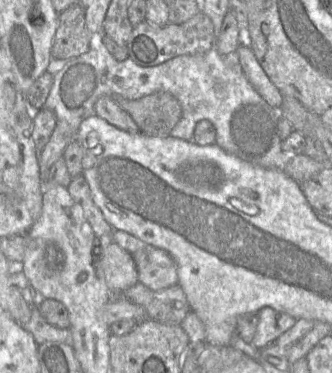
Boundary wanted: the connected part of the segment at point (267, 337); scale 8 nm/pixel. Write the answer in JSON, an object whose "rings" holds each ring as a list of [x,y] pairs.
{"rings":[[[270,307],[261,309],[257,316],[258,325],[250,344],[258,350],[264,349],[276,341],[283,333],[292,328],[297,321],[292,316]]]}

